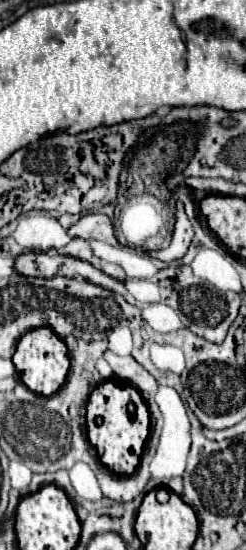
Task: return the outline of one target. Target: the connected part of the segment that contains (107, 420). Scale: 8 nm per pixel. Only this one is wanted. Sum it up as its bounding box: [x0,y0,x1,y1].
[86,379,150,475]

